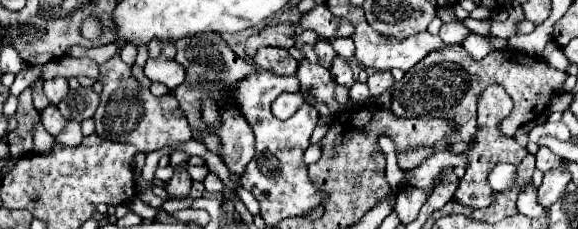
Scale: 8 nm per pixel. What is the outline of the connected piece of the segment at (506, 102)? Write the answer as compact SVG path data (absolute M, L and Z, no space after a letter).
M493 84L489 86L481 96L479 96L479 102L477 102L477 134L473 136L473 146L465 152L461 152L465 158L467 158L467 172L463 176L463 180L459 182L459 188L455 192L455 198L461 200L463 204L467 206L473 206L473 208L485 208L491 200L493 200L493 190L491 186L487 184L487 174L489 170L499 164L499 162L509 162L509 164L519 164L529 152L527 148L521 148L513 138L507 138L501 134L499 130L499 124L503 118L507 118L513 110L513 102L509 98L509 94L499 86L499 84Z

